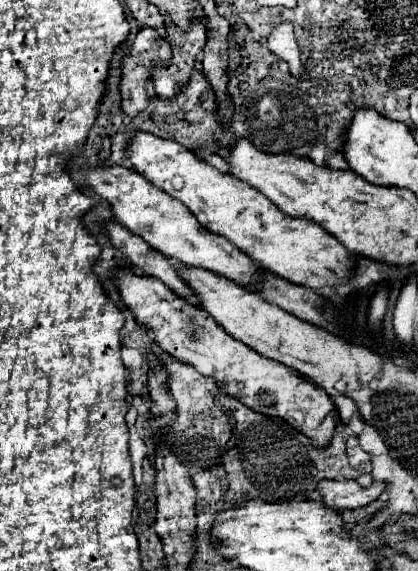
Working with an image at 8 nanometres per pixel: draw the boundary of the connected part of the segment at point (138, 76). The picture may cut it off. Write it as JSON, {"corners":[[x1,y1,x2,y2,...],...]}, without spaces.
{"corners":[[141,28,135,36,133,48,129,56,123,58,123,80,121,80,121,108,125,114,125,124,129,124,139,112,143,112,149,104,147,94,147,80,151,78,151,70,155,66,169,66,171,64,171,48,165,38,161,38,153,28]]}

